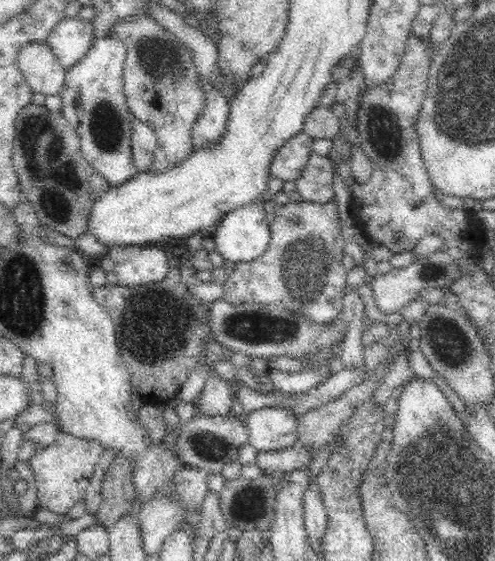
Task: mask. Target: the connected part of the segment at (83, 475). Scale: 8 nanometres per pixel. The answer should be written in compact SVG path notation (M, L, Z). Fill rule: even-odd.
M59 431L57 443L43 448L29 461L35 478L33 486L37 489L36 509L59 517L67 515L79 501L85 499L100 455L100 447L94 441L77 439Z

